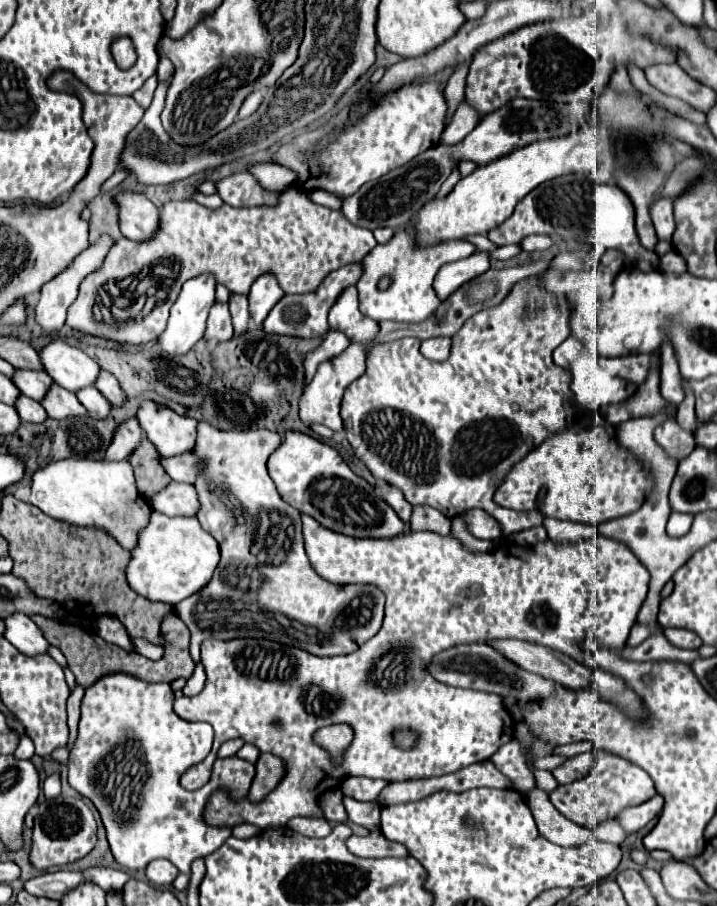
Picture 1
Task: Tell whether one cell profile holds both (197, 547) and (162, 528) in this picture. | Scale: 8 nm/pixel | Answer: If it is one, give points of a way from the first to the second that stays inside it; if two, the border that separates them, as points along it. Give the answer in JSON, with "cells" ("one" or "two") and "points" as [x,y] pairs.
{"cells":"one","points":[[179,546]]}

